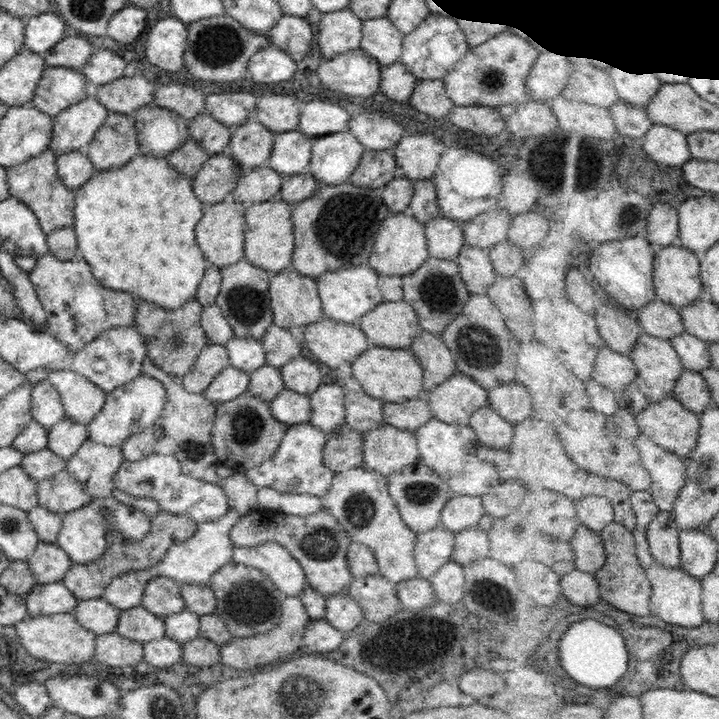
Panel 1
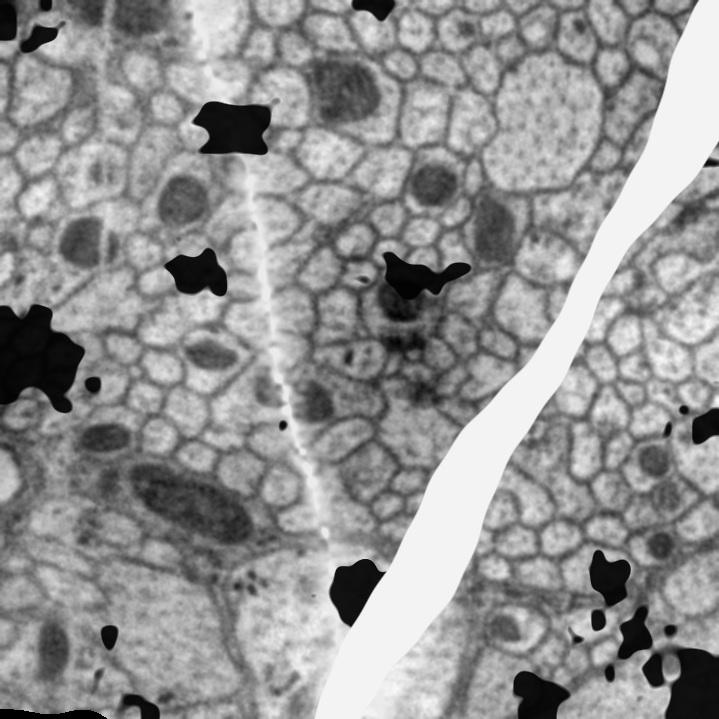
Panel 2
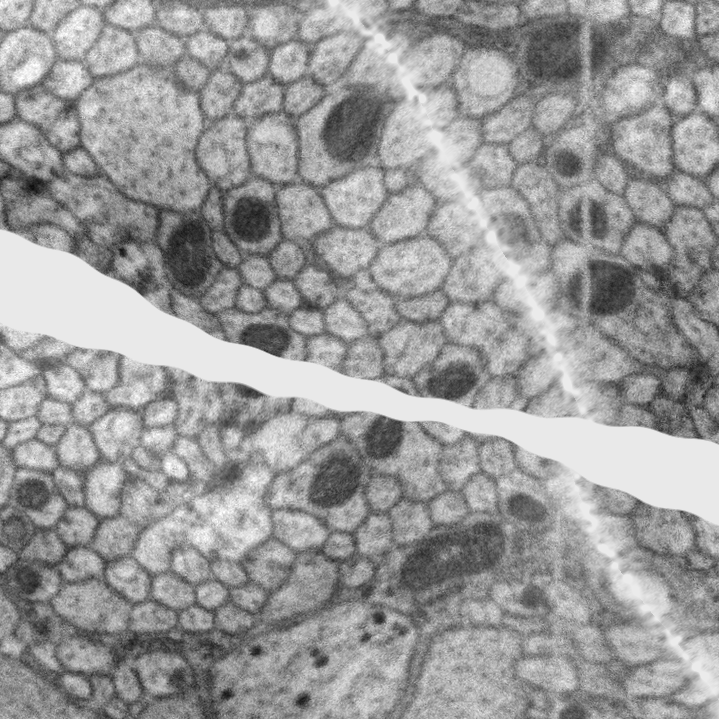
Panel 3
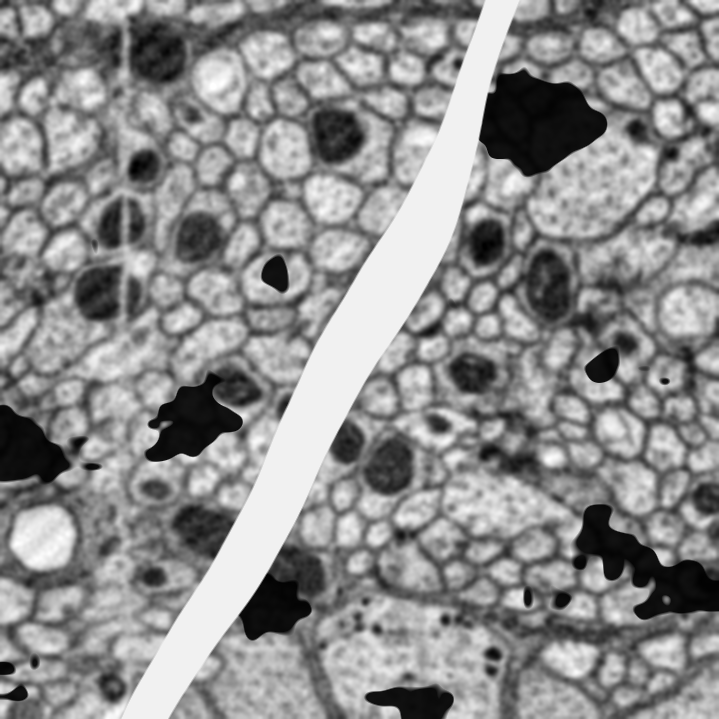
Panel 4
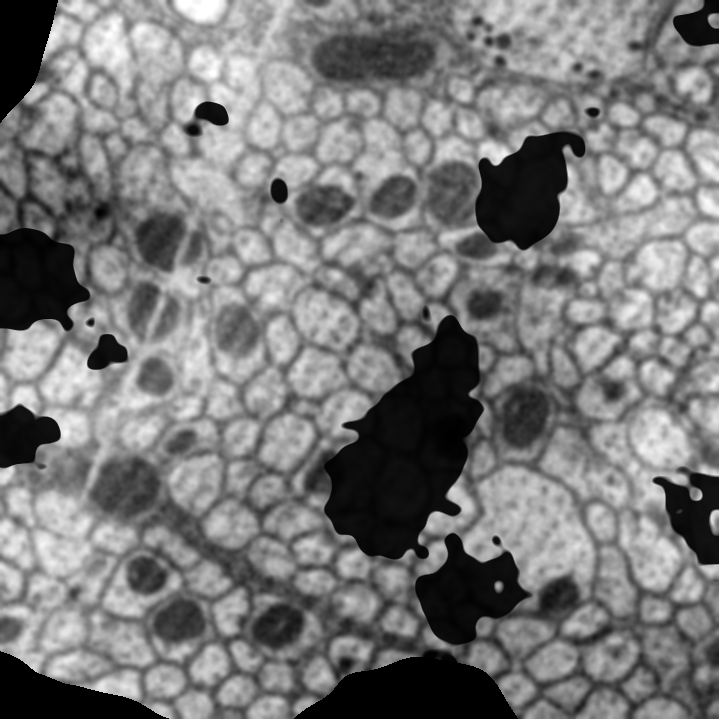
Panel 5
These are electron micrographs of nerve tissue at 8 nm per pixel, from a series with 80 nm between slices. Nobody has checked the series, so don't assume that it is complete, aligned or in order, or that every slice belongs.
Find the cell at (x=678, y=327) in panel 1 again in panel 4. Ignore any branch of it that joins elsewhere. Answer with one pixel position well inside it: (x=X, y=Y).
(x=23, y=194)

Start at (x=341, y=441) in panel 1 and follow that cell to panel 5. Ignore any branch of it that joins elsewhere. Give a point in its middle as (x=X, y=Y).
(x=412, y=250)

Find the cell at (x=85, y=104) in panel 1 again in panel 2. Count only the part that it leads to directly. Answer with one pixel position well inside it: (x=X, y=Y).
(x=611, y=24)

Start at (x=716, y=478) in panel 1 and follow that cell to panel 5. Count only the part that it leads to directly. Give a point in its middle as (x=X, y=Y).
(x=7, y=160)

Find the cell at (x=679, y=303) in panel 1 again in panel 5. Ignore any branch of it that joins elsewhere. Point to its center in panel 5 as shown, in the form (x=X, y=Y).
(x=30, y=346)

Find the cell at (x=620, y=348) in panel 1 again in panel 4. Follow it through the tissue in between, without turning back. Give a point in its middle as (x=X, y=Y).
(x=61, y=208)

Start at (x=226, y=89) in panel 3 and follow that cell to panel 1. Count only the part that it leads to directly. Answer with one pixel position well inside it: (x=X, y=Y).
(x=216, y=176)

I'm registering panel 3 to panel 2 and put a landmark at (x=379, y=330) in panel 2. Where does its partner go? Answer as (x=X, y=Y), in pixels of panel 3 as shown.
(x=274, y=409)

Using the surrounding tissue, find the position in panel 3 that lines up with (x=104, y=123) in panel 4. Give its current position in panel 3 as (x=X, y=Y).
(x=607, y=119)

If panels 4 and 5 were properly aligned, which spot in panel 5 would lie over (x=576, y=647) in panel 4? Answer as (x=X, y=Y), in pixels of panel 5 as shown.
(x=685, y=90)

